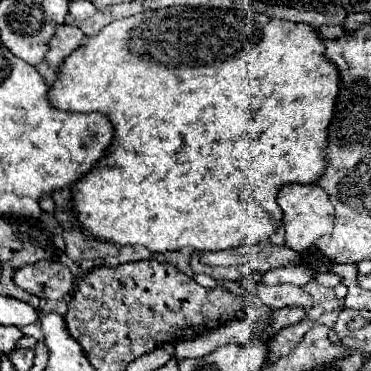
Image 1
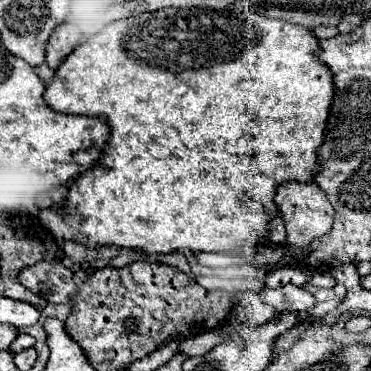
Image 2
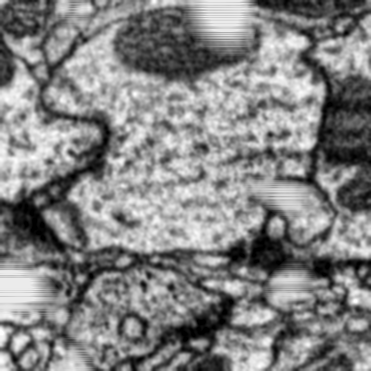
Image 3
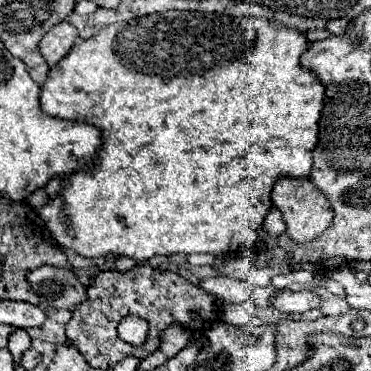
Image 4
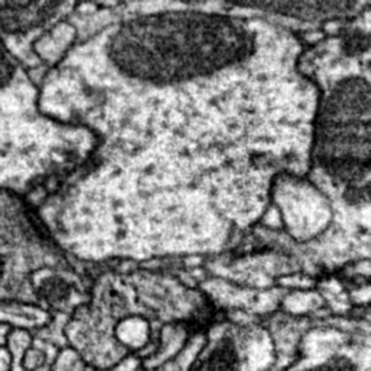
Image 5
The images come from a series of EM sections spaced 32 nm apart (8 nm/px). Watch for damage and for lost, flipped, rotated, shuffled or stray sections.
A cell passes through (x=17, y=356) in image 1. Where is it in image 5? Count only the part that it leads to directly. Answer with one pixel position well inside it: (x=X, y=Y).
(x=33, y=359)

